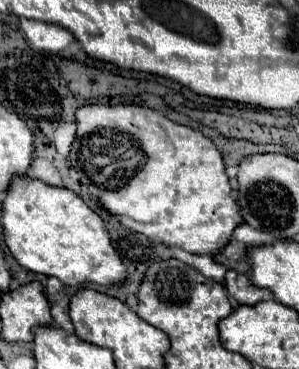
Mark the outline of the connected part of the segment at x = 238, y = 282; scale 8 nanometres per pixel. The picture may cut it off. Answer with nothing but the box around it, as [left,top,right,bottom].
[226,271,272,305]

